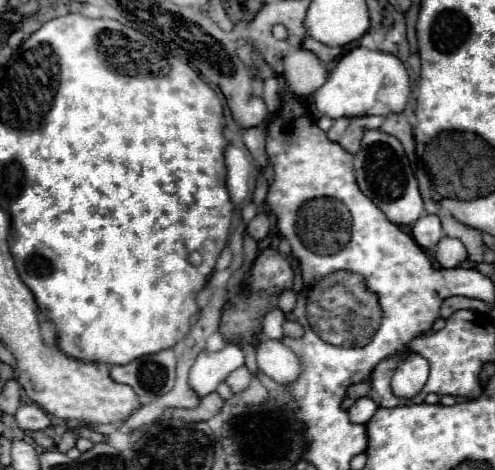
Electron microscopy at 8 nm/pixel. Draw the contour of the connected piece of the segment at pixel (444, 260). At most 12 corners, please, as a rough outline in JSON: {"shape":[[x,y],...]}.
{"shape":[[444,236],[436,260],[442,268],[458,268],[468,252],[460,240]]}

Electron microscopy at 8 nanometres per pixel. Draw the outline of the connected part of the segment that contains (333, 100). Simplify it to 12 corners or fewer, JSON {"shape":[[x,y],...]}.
{"shape":[[346,52],[316,92],[330,118],[386,116],[410,100],[404,64]]}

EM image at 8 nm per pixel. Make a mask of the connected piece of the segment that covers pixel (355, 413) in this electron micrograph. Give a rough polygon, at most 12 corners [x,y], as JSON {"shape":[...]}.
{"shape":[[358,398],[348,410],[354,424],[366,424],[378,406],[374,400]]}

